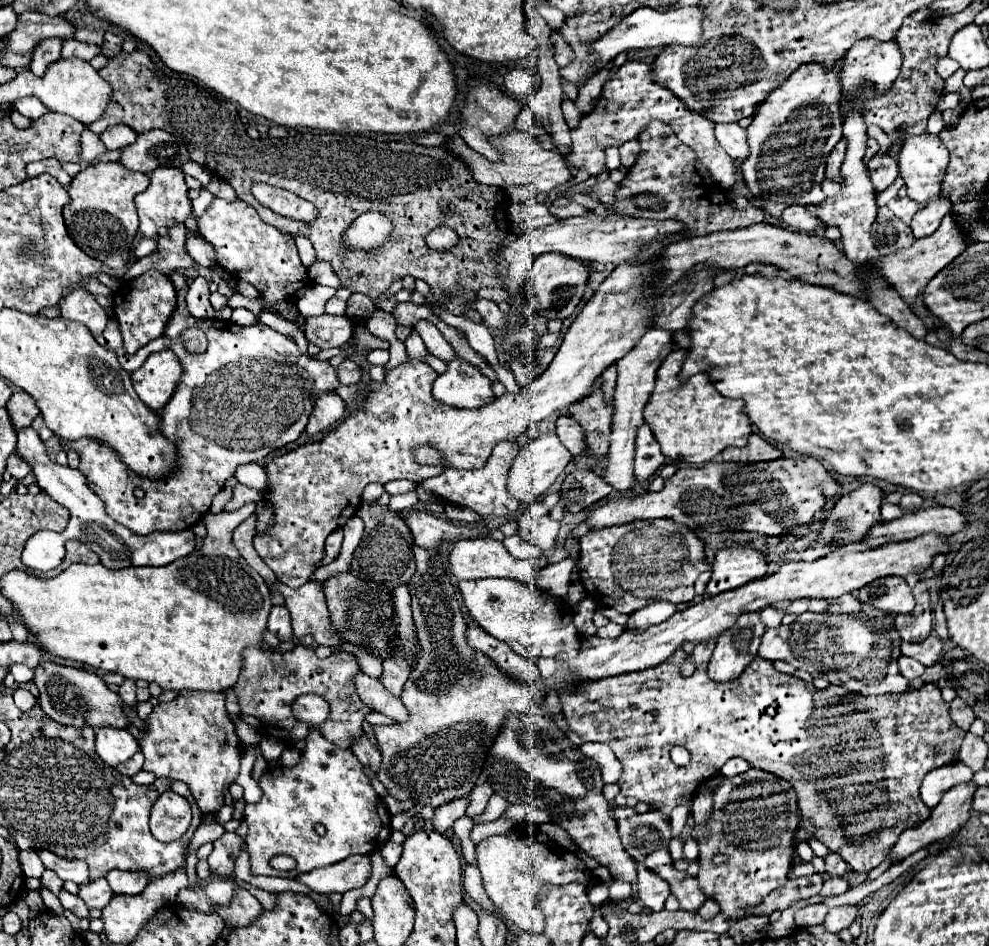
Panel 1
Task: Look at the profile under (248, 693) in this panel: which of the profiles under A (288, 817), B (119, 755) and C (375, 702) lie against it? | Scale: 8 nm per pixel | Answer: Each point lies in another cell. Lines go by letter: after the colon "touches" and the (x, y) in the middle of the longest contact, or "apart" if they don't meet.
A: touches (320, 724)
B: apart
C: touches (359, 695)

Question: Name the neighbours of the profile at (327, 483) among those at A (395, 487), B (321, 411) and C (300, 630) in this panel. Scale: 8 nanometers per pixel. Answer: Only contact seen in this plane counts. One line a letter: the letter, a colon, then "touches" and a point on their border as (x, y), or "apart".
A: touches (401, 479)
B: touches (336, 424)
C: touches (292, 586)

